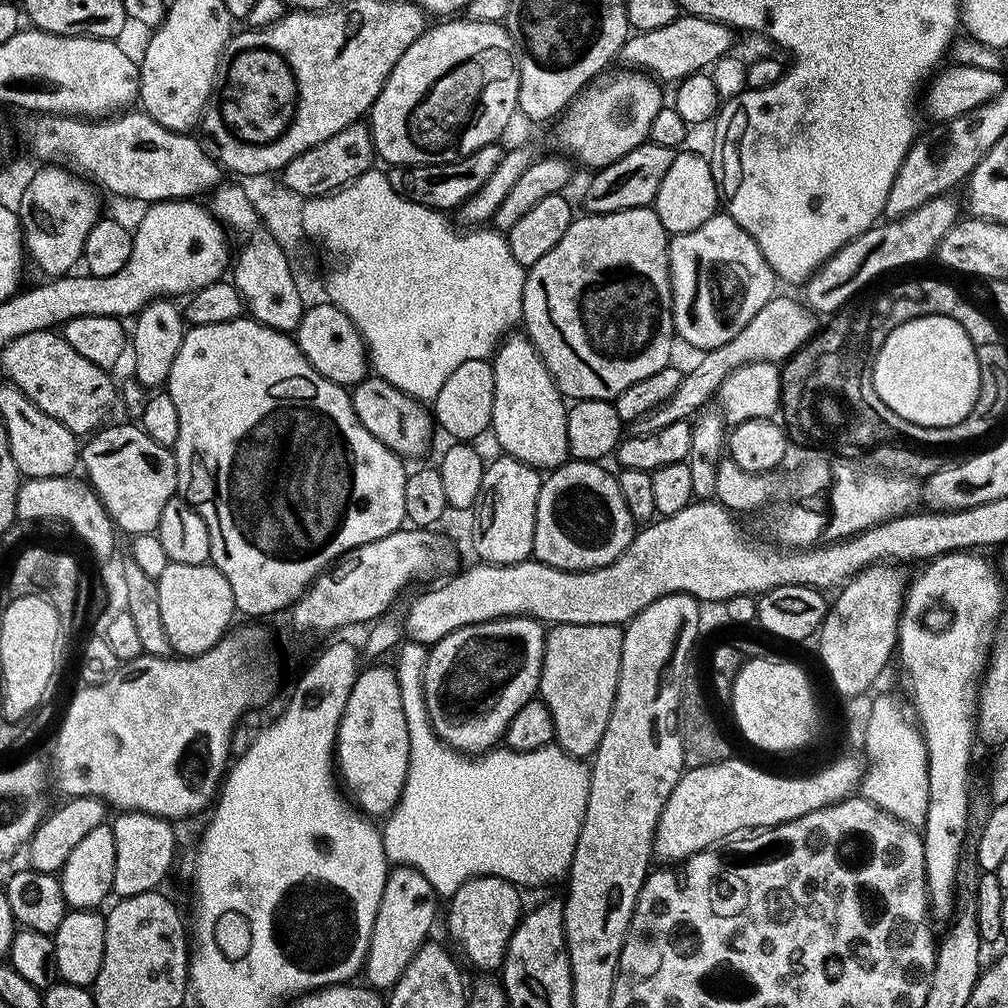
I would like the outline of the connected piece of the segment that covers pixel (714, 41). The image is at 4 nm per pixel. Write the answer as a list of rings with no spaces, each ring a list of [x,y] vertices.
[[[680,14],[658,30],[633,33],[624,41],[619,59],[627,67],[644,71],[663,83],[674,84],[711,67],[720,57],[727,55],[733,49],[734,36],[735,31],[726,24],[701,16]]]

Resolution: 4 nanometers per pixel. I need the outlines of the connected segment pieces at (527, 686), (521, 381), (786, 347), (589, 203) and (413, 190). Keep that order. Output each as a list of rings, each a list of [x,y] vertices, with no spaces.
[[[507,616],[505,620],[491,620],[485,624],[459,628],[446,634],[446,638],[442,638],[437,644],[431,645],[425,664],[424,694],[430,727],[435,731],[436,737],[451,749],[471,756],[493,749],[503,739],[508,724],[513,720],[518,710],[537,695],[540,675],[542,674],[545,633],[545,625],[541,621],[533,620],[530,616]]]
[[[509,335],[490,360],[494,370],[491,430],[498,436],[504,454],[518,458],[537,470],[553,470],[570,456],[567,438],[569,409],[532,341],[527,335],[519,335]]]
[[[783,294],[773,296],[770,302],[766,302],[766,306],[762,306],[762,310],[758,310],[758,314],[754,314],[754,318],[750,318],[750,322],[746,322],[746,326],[742,326],[742,330],[738,330],[738,334],[734,334],[734,338],[730,338],[730,342],[707,349],[701,355],[704,357],[689,372],[685,371],[681,375],[678,390],[667,402],[650,410],[642,418],[631,421],[631,435],[645,436],[663,430],[673,422],[695,417],[707,405],[704,403],[717,395],[722,382],[726,382],[726,378],[730,378],[734,370],[738,370],[749,360],[783,362],[793,356],[818,331],[817,317],[799,299],[796,300]]]
[[[651,142],[638,145],[634,150],[630,150],[630,154],[618,158],[613,164],[607,164],[593,175],[596,177],[589,182],[588,189],[584,192],[583,211],[599,214],[649,207],[655,201],[658,186],[662,186],[662,178],[666,178],[666,170],[670,170],[670,162],[674,162],[676,154],[677,149]]]
[[[499,143],[488,144],[482,150],[478,150],[474,154],[470,154],[466,158],[462,158],[461,160],[455,160],[454,162],[446,162],[445,164],[410,164],[407,166],[392,166],[387,169],[386,175],[388,177],[388,181],[390,182],[390,186],[394,186],[394,190],[398,190],[398,194],[402,194],[402,198],[406,198],[410,202],[418,202],[418,206],[426,206],[427,208],[434,208],[438,212],[447,213],[451,210],[456,210],[460,205],[466,202],[467,199],[479,190],[481,186],[486,182],[488,178],[492,175],[495,170],[495,167],[498,166],[498,162],[500,160],[500,155],[502,153],[502,148]]]

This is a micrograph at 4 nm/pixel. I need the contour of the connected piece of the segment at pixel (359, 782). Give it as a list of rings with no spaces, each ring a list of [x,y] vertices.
[[[391,667],[357,671],[346,710],[340,719],[334,763],[347,799],[359,811],[377,818],[395,808],[406,782],[409,745],[395,671]]]

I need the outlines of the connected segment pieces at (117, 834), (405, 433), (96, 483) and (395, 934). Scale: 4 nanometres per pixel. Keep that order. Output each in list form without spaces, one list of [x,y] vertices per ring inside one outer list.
[[[120,812],[117,817],[117,820],[111,821],[115,851],[113,893],[121,897],[157,891],[161,887],[160,883],[167,878],[168,871],[172,868],[172,859],[176,856],[176,832],[172,829],[175,827],[162,817],[145,812]]]
[[[369,374],[362,382],[351,385],[350,395],[354,414],[358,414],[358,422],[378,438],[391,452],[401,458],[408,456],[424,456],[432,444],[432,428],[434,432],[434,416],[428,412],[421,401],[407,396],[402,390],[390,386],[381,376]]]
[[[132,424],[101,427],[83,443],[80,455],[85,477],[106,506],[113,523],[130,536],[155,533],[162,510],[178,490],[175,453],[160,446],[139,425]]]
[[[396,866],[389,871],[382,898],[374,918],[374,926],[364,959],[362,976],[376,990],[390,990],[402,978],[402,970],[410,966],[410,958],[433,934],[432,923],[436,920],[438,895],[422,874],[410,867]]]

